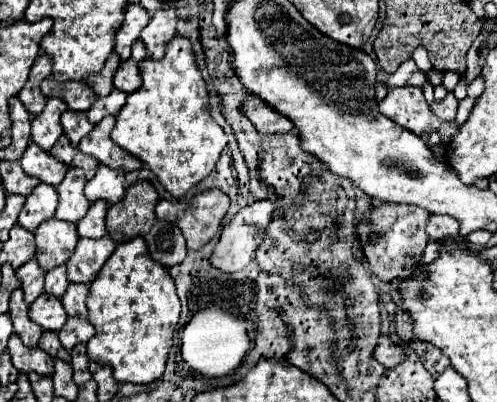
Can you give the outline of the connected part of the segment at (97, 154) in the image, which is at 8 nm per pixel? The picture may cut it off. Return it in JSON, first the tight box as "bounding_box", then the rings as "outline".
{"bounding_box":[78,116,142,170],"outline":[[[106,116],[100,124],[94,126],[94,130],[88,136],[84,136],[78,150],[96,158],[100,164],[108,168],[122,168],[122,170],[142,168],[142,162],[136,156],[132,156],[130,152],[112,142],[110,138],[112,128],[114,128],[114,116]]]}

